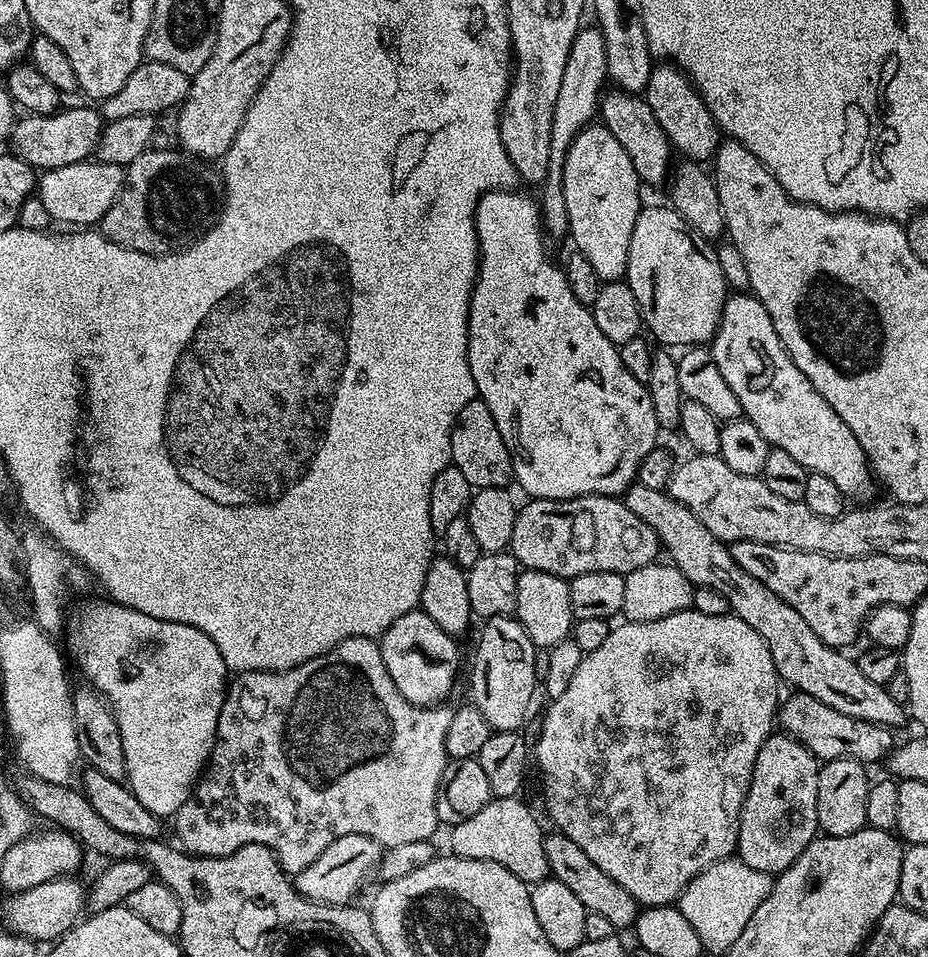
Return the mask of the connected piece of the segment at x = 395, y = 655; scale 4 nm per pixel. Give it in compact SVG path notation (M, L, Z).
M422 610L402 614L402 618L379 637L378 643L382 662L386 662L386 670L390 678L394 678L394 686L398 686L404 700L421 706L440 706L447 701L444 699L451 694L460 672L460 652L454 637L446 634L434 618Z

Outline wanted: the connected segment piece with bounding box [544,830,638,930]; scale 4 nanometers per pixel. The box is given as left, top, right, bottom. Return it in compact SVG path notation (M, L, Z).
M552 830L545 835L544 845L551 879L562 882L562 886L567 886L578 897L578 902L582 902L587 912L603 914L616 930L631 929L635 925L638 915L636 899L622 886L618 886L618 882L614 882L610 874L598 870L598 866L594 866L594 862L586 858L585 852L573 840L566 838L566 834L558 830Z

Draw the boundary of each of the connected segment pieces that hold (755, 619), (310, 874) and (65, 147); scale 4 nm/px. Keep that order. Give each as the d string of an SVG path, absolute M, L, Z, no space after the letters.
M635 481L623 493L622 499L628 510L632 510L655 530L661 547L669 554L667 557L676 568L682 570L693 587L718 590L727 598L731 615L746 622L746 626L754 626L754 630L762 634L766 646L770 646L770 658L774 658L777 677L785 685L793 684L793 689L818 698L818 702L826 702L826 706L834 706L834 710L842 714L850 714L850 718L899 729L904 716L906 720L905 705L894 702L885 685L870 682L870 678L858 670L851 655L844 656L848 654L841 649L826 646L826 642L822 642L822 638L818 638L818 634L806 626L802 614L798 614L794 606L778 598L758 578L742 570L734 562L731 549L711 534L686 506L682 506L667 491L642 486L640 481Z
M346 834L330 842L330 846L326 846L326 850L322 850L322 854L318 854L318 858L306 866L306 870L294 877L296 891L319 904L351 905L352 895L367 882L371 872L373 875L379 869L381 859L381 844L362 834Z
M66 108L51 112L49 116L21 115L12 127L11 151L37 170L70 166L89 159L98 146L105 121L97 109L95 112L92 108Z

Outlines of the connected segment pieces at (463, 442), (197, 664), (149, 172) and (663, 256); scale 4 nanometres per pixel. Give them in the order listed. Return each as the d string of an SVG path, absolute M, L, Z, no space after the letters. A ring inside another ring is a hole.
M479 398L469 402L456 416L450 438L452 451L452 464L462 470L463 477L471 484L473 489L481 488L508 488L513 483L512 459L506 450L506 442L502 442L502 434L498 434L498 422L494 422L494 414L490 414L490 406Z
M103 598L104 600L88 600L85 604L80 604L76 609L73 607L71 611L67 613L66 616L66 633L68 632L68 652L67 655L70 657L72 655L72 660L74 663L80 667L80 672L85 676L87 683L91 687L95 688L105 700L108 701L108 706L111 708L114 718L118 722L118 730L122 734L122 750L126 754L126 770L128 771L126 777L127 787L132 789L134 798L138 798L138 802L142 802L142 806L146 806L146 810L150 810L150 814L159 816L161 818L172 818L175 817L176 811L181 808L186 802L186 798L192 792L192 789L196 787L207 763L212 759L212 748L216 745L216 731L218 730L218 714L222 710L224 705L224 693L230 683L230 669L226 666L226 662L222 662L222 654L218 654L218 646L214 646L214 642L206 634L202 634L202 630L198 630L194 626L186 626L182 622L170 622L169 620L163 620L162 618L150 618L150 614L142 614L142 610L134 610L133 608L127 608L121 604L113 602L111 599Z
M153 147L147 152L138 154L134 162L126 165L126 183L120 197L106 210L106 214L98 225L99 231L110 242L132 252L145 252L151 256L166 256L169 252L179 252L180 249L195 244L213 224L222 207L224 181L221 173L216 172L211 163L197 160L183 151L163 152Z
M665 206L665 208L641 207L630 238L626 283L630 286L640 307L643 327L647 331L649 328L664 343L661 345L704 346L716 335L726 299L722 266L718 266L716 248L704 237L697 236L692 227L679 216L675 208L671 206Z

